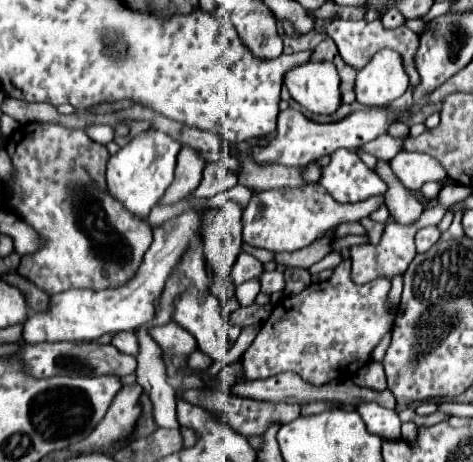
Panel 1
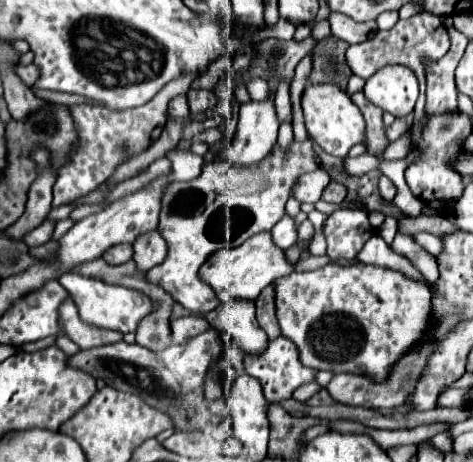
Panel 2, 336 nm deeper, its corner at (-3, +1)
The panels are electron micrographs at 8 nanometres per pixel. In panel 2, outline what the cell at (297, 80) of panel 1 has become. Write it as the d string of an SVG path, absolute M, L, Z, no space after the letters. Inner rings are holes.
M332 83L308 85L302 95L302 109L306 119L306 131L312 141L316 141L328 155L344 159L348 151L362 143L366 145L366 123L360 109L352 103L350 95Z

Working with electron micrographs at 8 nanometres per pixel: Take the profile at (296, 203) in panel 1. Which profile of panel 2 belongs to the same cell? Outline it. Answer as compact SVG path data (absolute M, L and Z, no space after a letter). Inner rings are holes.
M258 233L254 237L250 237L246 243L242 243L240 247L232 247L232 249L220 249L214 255L210 255L210 259L206 259L204 267L200 269L198 277L210 285L216 293L220 293L220 289L228 291L232 299L240 299L240 301L256 301L260 291L270 285L272 281L288 275L294 271L294 265L290 265L284 257L284 251L280 251L270 233Z

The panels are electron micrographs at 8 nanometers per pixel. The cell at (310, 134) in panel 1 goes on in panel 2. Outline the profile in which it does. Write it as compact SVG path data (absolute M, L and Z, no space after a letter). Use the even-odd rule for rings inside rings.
M252 77L250 81L246 81L246 89L248 89L250 99L256 99L256 101L264 101L270 95L270 91L266 87L266 81L258 79L258 77Z

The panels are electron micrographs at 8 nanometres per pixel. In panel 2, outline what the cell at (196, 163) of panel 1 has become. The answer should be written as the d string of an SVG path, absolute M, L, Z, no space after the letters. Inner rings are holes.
M152 231L152 233L146 233L146 235L140 235L134 243L134 263L138 267L138 271L146 273L150 271L152 267L156 267L158 263L164 261L166 257L166 241L162 239L162 235L158 231Z

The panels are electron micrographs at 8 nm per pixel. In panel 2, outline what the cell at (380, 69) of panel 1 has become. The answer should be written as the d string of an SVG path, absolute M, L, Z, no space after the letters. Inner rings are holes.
M388 65L366 81L364 93L382 111L406 117L414 111L418 99L418 79L408 67Z

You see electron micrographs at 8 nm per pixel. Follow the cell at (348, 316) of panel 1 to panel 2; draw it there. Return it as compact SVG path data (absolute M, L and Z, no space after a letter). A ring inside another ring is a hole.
M286 337L270 341L262 357L246 357L244 367L260 381L264 397L272 403L290 399L296 387L314 381L316 375L314 369L298 361L298 349Z

